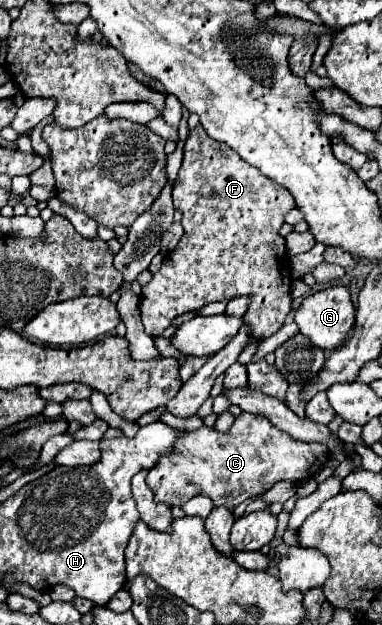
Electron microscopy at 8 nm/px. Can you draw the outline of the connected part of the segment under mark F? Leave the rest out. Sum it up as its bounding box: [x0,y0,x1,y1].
[140,125,296,341]

